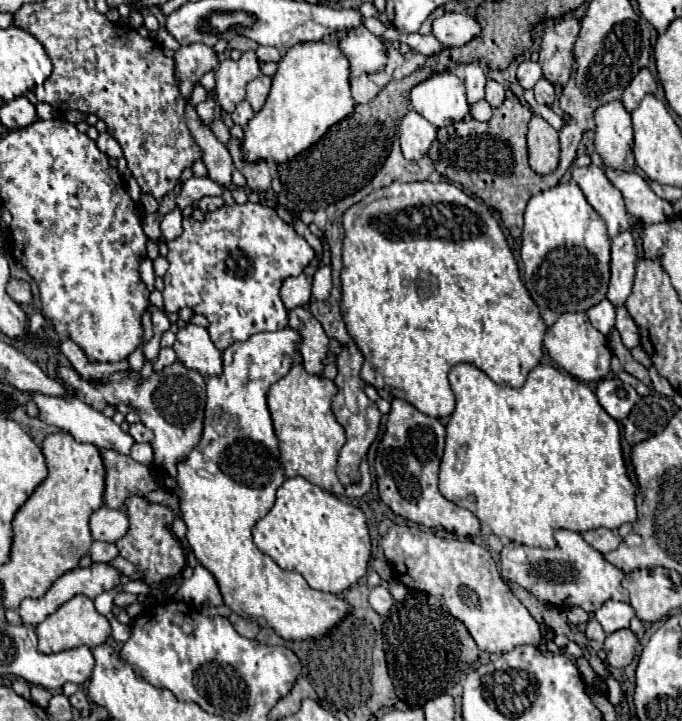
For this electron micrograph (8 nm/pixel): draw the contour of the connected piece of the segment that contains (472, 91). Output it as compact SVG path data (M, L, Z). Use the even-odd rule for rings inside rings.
M470 63L466 65L466 89L468 89L468 103L474 105L476 101L484 99L484 83L486 83L486 75L484 69L480 67L480 63Z

